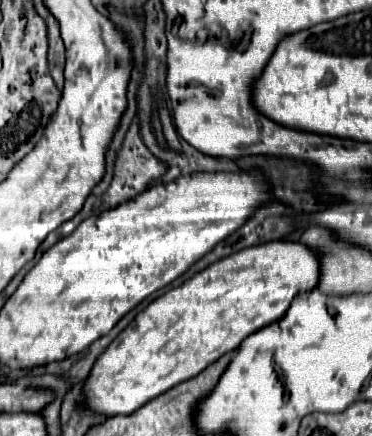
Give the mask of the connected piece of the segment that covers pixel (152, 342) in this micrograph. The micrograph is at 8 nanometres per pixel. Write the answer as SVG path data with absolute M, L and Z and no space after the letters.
M287 240L257 244L207 266L185 284L171 288L169 292L153 300L109 344L109 348L95 362L85 382L85 394L89 406L105 416L135 412L151 398L203 372L217 358L235 350L235 346L239 346L253 332L283 318L297 294L311 292L319 286L319 276L321 276L321 252L317 252L307 244Z

